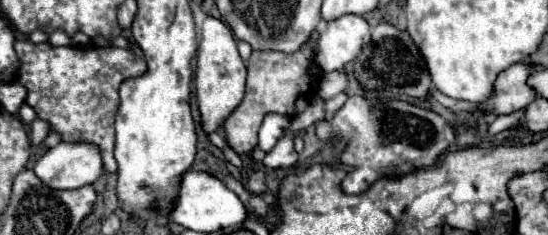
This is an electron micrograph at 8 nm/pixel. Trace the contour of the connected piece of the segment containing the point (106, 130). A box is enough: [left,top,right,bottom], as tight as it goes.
[17,41,147,173]

